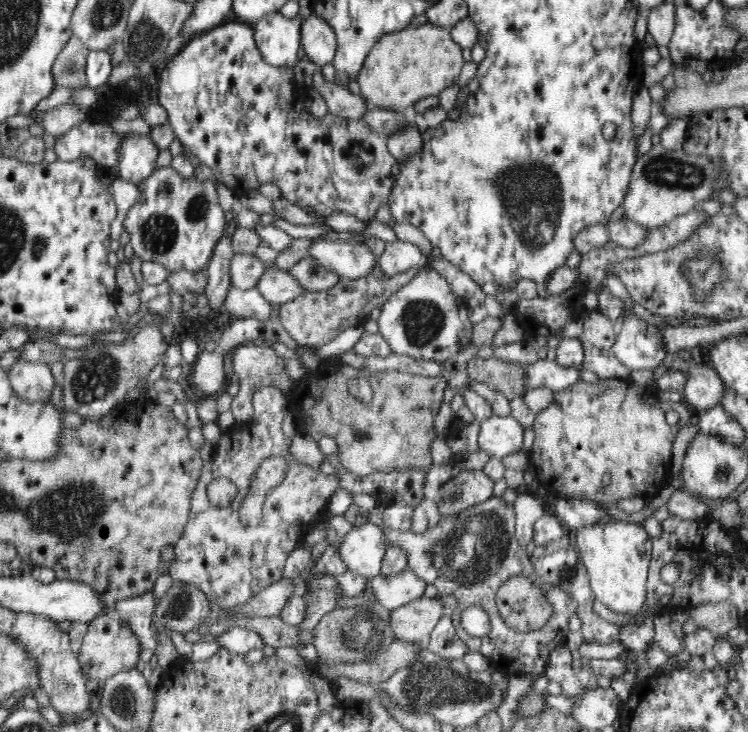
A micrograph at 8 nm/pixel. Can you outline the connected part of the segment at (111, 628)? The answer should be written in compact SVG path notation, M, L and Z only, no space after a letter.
M109 612L98 615L87 624L87 632L83 637L77 659L87 678L96 678L103 682L117 672L136 667L141 650L141 644L135 637L135 632L128 626L128 622Z

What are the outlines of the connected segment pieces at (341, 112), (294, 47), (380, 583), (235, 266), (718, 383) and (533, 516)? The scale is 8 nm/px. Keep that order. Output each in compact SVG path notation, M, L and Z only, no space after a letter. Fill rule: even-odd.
M316 66L312 88L318 90L324 98L328 112L344 119L360 119L370 108L361 95L352 93L335 81L326 81L322 74L322 66Z
M280 12L268 13L252 28L256 50L272 67L289 70L299 61L301 24L297 15L290 19Z
M408 568L395 575L376 575L368 582L375 600L389 611L423 596L426 585L425 580L416 576L416 573Z
M234 253L230 269L230 281L235 288L240 290L255 288L262 274L266 272L264 264L251 254Z
M698 363L686 370L682 398L687 404L704 411L719 405L725 388L725 383L714 370Z
M518 493L514 502L515 533L519 542L525 546L533 540L533 524L542 517L544 508L533 495Z

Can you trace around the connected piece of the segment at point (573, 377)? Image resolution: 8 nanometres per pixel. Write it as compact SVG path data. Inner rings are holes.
M552 356L546 360L538 358L534 364L526 367L526 392L541 387L546 387L554 393L561 391L576 381L581 381L579 369L578 367L562 368Z

